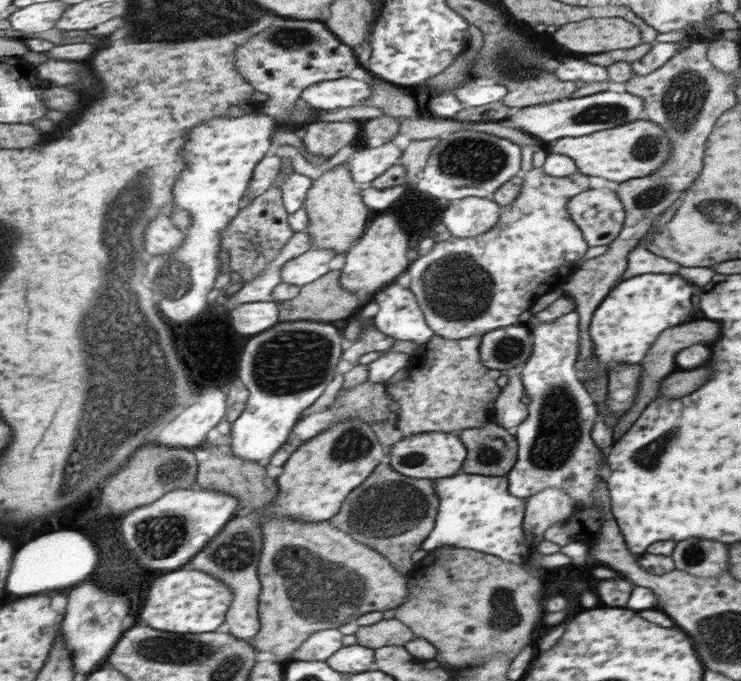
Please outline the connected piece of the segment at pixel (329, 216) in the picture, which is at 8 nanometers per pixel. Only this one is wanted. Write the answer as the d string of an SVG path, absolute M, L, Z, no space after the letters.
M337 165L311 180L302 205L309 219L305 233L309 235L310 248L331 249L335 251L335 254L345 252L349 248L345 244L357 240L361 232L364 232L367 208L347 168L348 166Z

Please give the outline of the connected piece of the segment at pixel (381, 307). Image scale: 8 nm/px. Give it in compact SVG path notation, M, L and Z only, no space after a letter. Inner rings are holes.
M391 284L389 288L385 288L385 292L381 292L381 296L377 296L375 300L377 304L377 312L373 316L374 326L376 329L395 340L410 340L418 344L424 345L434 335L432 330L426 325L424 316L422 315L417 301L411 290L405 290L397 284Z

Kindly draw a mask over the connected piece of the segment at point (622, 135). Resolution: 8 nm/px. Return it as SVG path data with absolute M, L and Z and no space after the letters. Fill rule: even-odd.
M647 118L635 120L629 122L629 124L617 126L616 128L601 130L601 132L595 132L593 136L587 135L555 139L549 144L544 144L544 146L549 146L546 152L548 154L562 154L562 156L571 158L571 161L577 164L576 171L579 173L585 174L585 176L599 176L599 178L605 178L605 180L611 180L611 182L617 183L631 179L640 179L641 177L656 172L656 169L660 168L660 165L663 164L665 160L668 160L670 150L668 139L661 131L661 128L658 128L657 124L653 124L653 122L649 122Z

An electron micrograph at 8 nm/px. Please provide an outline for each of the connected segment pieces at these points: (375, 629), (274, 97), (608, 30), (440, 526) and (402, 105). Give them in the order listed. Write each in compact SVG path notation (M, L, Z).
M379 620L376 624L359 627L354 636L357 645L373 650L387 646L402 646L414 638L412 632L399 620Z
M277 18L277 22L271 22L269 28L259 34L253 32L249 40L235 48L233 65L253 89L266 94L271 100L271 112L262 113L273 117L277 128L300 135L305 124L293 114L293 103L301 98L302 90L317 82L345 78L359 64L353 49L341 44L324 23Z
M599 18L565 24L553 32L553 40L571 52L599 54L615 48L637 46L639 34L640 30L623 18Z
M467 473L433 479L440 504L436 522L428 538L420 544L427 552L439 547L457 547L489 553L513 564L523 563L533 553L534 545L525 540L525 501L508 492L505 476L481 476Z
M375 76L371 85L370 102L379 108L385 117L415 119L416 104L413 93L401 86L385 82Z

